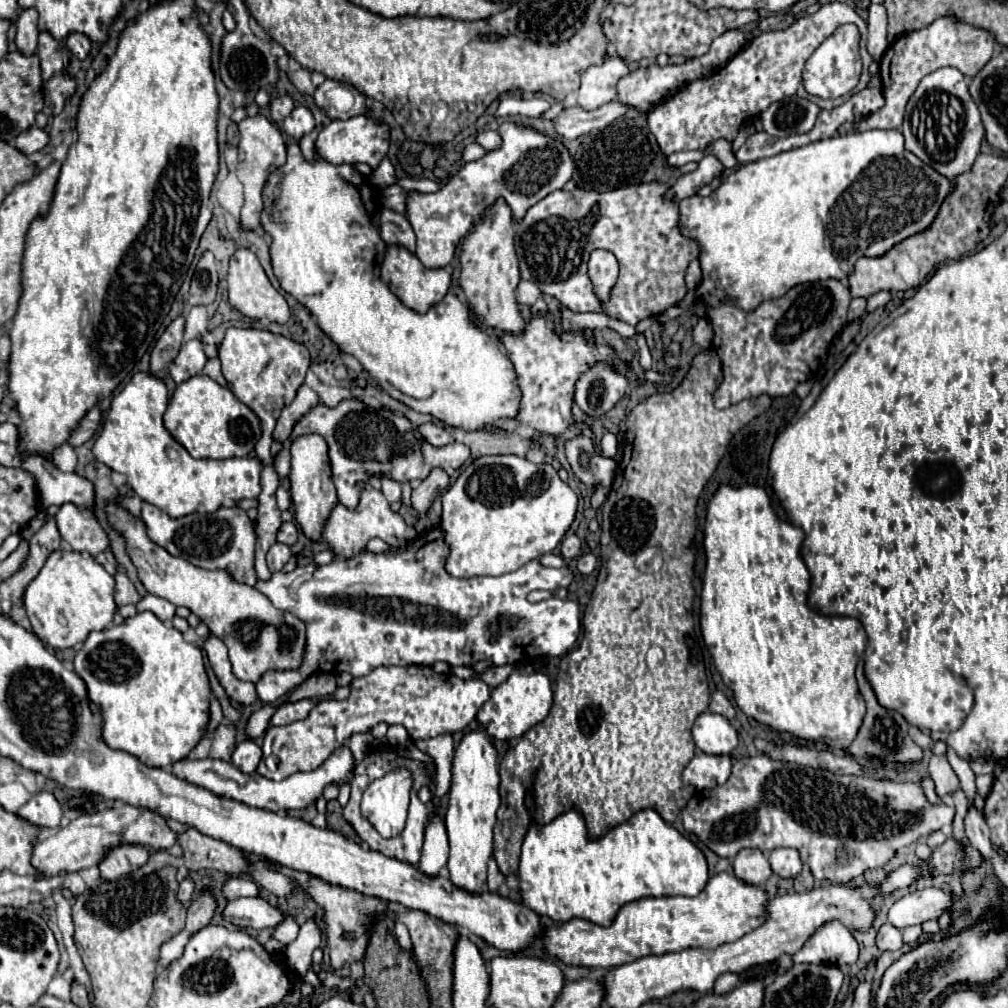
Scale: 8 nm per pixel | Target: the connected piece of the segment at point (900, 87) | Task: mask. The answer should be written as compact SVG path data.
M941 17L925 29L919 29L919 31L899 37L885 51L885 55L879 61L885 105L879 111L875 111L873 115L860 120L856 125L854 124L854 128L858 131L899 129L903 123L905 105L925 75L933 73L939 67L951 65L951 67L959 69L965 77L975 77L979 73L979 69L991 59L993 51L995 51L995 37L991 33L977 29L973 25L961 23L953 17Z

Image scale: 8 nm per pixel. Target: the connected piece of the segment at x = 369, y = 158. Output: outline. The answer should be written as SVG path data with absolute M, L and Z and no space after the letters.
M357 115L347 121L331 121L329 125L325 125L315 141L315 151L321 159L325 159L327 163L333 163L333 165L367 163L367 165L371 165L371 169L377 169L377 165L381 163L381 159L387 155L387 149L389 149L387 137L389 137L387 125L377 123L371 117Z

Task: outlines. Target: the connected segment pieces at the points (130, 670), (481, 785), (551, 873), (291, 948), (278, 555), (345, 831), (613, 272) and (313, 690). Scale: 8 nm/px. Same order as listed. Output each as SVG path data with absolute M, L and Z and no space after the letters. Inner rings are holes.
M145 611L145 613L137 613L135 617L129 617L123 621L123 625L119 627L111 627L111 629L103 629L103 631L93 631L85 643L81 645L81 649L75 655L75 673L85 681L87 691L89 691L89 699L101 707L103 713L103 739L111 749L119 749L125 753L135 755L141 763L145 763L147 767L167 767L175 761L185 759L195 745L201 741L201 737L205 735L207 723L209 723L209 697L211 697L211 689L209 689L209 677L205 673L205 663L203 663L203 653L199 647L187 643L183 639L183 635L175 629L175 627L167 627L163 621L159 621L153 613Z
M483 727L469 731L455 747L451 765L451 789L445 811L445 829L449 837L451 881L467 891L483 891L487 881L487 861L493 851L493 825L499 809L499 771L497 749Z
M569 809L547 825L531 821L525 833L517 879L527 883L527 889L519 893L523 905L537 915L547 915L553 921L579 917L609 927L625 903L641 897L693 897L705 887L709 875L703 853L665 823L657 811L637 811L599 839L587 835L587 825L579 813Z
M305 921L301 925L297 939L287 945L289 967L295 973L305 975L311 969L311 955L319 945L321 945L321 931L317 929L317 925L313 921Z
M275 543L267 551L267 567L269 571L281 571L283 565L291 559L291 547L283 543Z
M327 801L327 821L329 821L327 827L329 827L331 831L341 833L343 837L347 837L347 839L351 839L351 841L355 841L355 843L361 841L359 835L355 833L355 829L343 819L343 809L341 809L339 801Z
M605 249L591 251L587 275L593 283L593 293L599 297L601 303L607 303L611 289L617 281L617 275L619 275L619 263L617 263L615 255L611 255Z
M315 673L315 675L307 677L295 689L295 693L291 693L291 701L323 699L323 697L331 695L335 689L337 689L337 683L335 683L335 675L333 673Z

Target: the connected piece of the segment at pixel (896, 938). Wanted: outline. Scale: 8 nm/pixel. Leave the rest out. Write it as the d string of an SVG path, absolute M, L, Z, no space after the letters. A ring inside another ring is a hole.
M891 923L881 925L881 929L877 931L877 947L881 951L895 951L903 945L903 937L901 931L897 927L893 927Z

